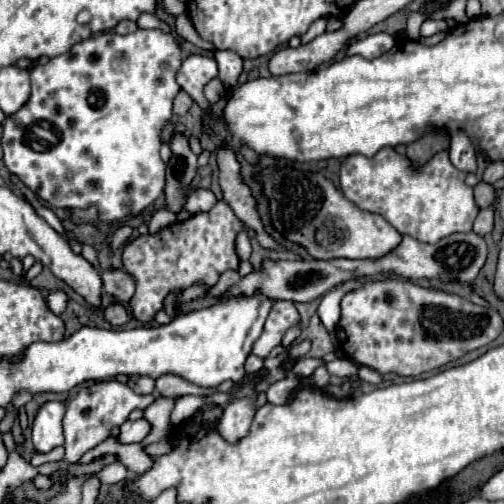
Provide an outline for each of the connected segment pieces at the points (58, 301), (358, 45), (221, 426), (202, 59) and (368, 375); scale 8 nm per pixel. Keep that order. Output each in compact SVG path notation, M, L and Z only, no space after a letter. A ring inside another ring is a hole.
M55 290L55 292L51 292L47 298L45 298L45 302L47 302L47 308L53 312L53 314L61 314L65 308L67 308L67 294L65 292L61 292L61 290Z
M381 32L381 34L371 34L371 36L363 38L363 40L357 40L357 42L349 44L347 56L359 54L359 56L363 56L363 58L379 58L381 54L389 52L393 46L395 46L393 36L383 34L383 32Z
M237 400L231 402L225 412L223 418L219 420L219 424L215 426L217 434L229 442L229 444L237 444L241 438L247 436L251 420L255 416L255 408L251 400Z
M189 56L183 60L179 72L177 72L177 82L179 86L201 106L207 108L209 102L203 96L203 86L217 76L217 62L211 56Z
M359 366L359 374L357 374L363 382L369 382L369 384L381 384L383 382L383 378L381 378L381 374L377 372L377 370L373 370L373 368L365 368L365 366Z

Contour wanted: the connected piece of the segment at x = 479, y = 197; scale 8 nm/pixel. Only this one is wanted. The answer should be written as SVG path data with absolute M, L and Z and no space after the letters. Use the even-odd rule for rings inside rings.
M479 182L479 184L475 186L475 200L477 200L479 208L487 208L487 206L495 200L495 190L493 190L493 186L487 184L487 182Z

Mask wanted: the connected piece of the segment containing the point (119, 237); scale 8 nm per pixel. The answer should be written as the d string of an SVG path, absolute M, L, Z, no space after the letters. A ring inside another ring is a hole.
M127 224L119 226L119 228L113 232L113 236L111 236L111 246L113 246L113 248L123 246L123 244L129 240L131 232L133 232L133 228L131 228L131 226L127 226Z

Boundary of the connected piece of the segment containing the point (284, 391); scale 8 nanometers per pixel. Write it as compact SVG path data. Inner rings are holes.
M283 378L283 380L279 380L279 382L269 386L267 402L269 404L287 404L291 394L293 394L293 390L297 390L299 386L301 386L299 378Z

